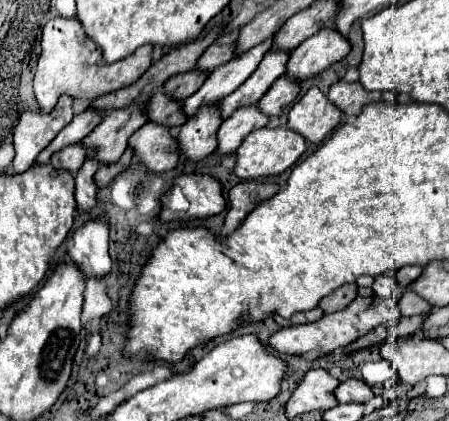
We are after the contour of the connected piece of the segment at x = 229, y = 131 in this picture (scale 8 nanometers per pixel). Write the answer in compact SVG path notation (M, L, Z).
M257 106L251 108L239 108L231 118L227 118L221 128L217 130L217 154L229 156L235 154L237 148L243 144L247 134L251 134L257 128L263 128L267 124L267 116L261 116Z

